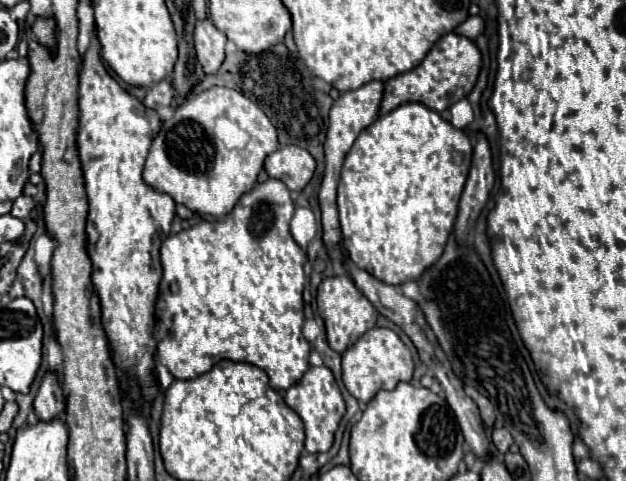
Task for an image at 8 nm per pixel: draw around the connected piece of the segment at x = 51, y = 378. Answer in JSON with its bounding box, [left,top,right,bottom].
[34,371,66,421]

